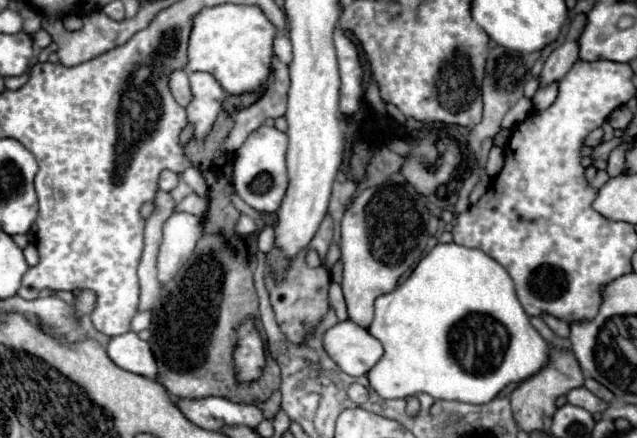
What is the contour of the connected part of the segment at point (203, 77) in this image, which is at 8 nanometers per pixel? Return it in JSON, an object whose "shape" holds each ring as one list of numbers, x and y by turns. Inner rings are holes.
{"shape":[[190,73,190,87,194,93,192,103,186,107,190,123,194,123,194,137,202,139,208,135,216,115,222,109,222,101,228,93,220,87,214,75,208,73]]}

